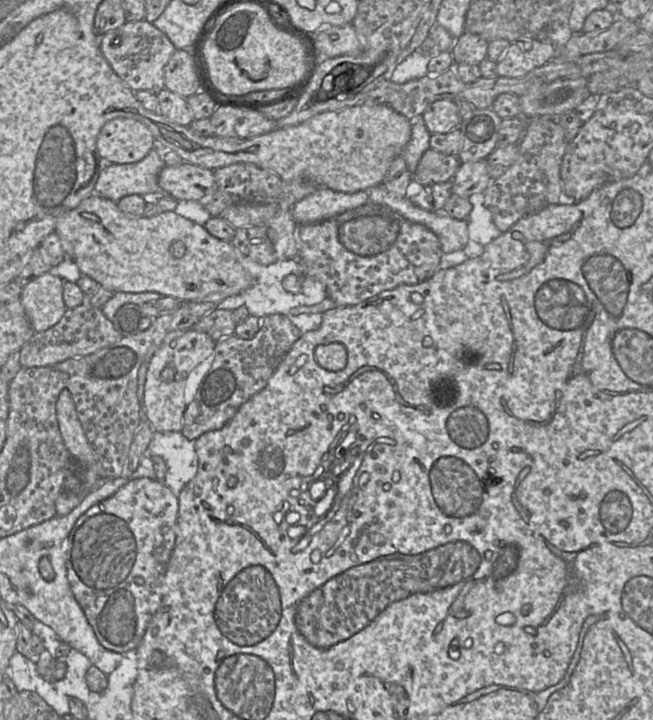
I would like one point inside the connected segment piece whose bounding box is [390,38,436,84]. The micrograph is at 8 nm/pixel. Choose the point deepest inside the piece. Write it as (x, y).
(414, 66)

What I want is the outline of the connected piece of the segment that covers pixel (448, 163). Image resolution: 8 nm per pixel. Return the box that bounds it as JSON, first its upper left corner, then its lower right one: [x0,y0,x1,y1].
[413,148,461,186]

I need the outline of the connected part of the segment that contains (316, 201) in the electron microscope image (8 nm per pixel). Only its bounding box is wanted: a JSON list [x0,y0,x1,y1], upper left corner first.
[292,187,368,224]

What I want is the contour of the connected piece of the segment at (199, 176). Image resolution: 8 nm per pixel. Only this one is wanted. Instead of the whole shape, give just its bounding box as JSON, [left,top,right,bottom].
[159,162,214,201]

